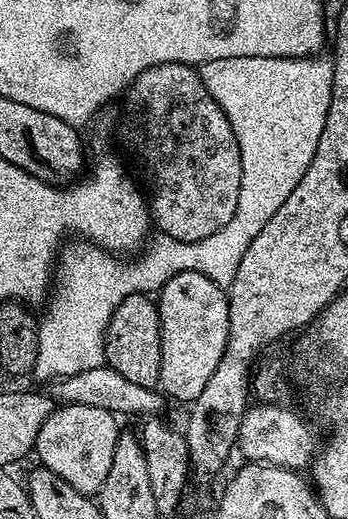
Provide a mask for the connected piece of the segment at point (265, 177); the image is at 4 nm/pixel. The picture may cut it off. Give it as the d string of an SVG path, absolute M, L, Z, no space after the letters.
M320 54L302 58L239 56L214 58L199 65L198 71L206 90L212 95L214 102L222 106L226 118L230 118L230 126L234 130L234 138L238 138L238 150L242 154L242 190L238 190L238 207L234 209L234 218L230 218L230 222L226 222L226 226L222 226L218 234L210 234L210 238L198 238L198 242L178 242L178 238L170 238L163 234L156 234L156 237L153 235L133 264L127 264L124 261L126 259L100 248L97 244L69 243L59 253L54 265L54 283L46 300L48 309L45 310L44 316L42 312L39 317L35 379L51 382L61 376L82 374L82 370L101 367L104 364L106 330L110 326L114 310L118 310L119 304L122 303L122 298L130 298L136 292L159 293L164 284L170 282L170 278L187 272L202 274L225 290L231 286L234 273L242 263L250 242L254 242L262 226L266 226L266 222L270 222L270 218L278 214L282 202L290 198L294 186L302 182L302 174L306 174L310 158L314 158L314 150L318 150L318 138L322 135L322 126L326 126L326 112L330 110L332 94L332 61L328 58L323 60L322 57Z

